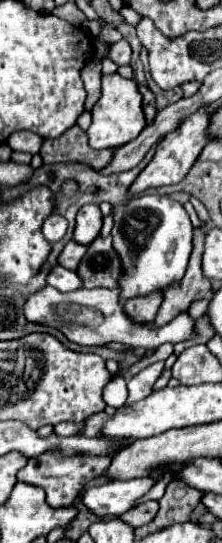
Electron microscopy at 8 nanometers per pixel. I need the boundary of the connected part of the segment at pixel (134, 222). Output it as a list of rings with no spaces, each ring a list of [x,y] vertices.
[[[143,194],[117,206],[111,236],[123,264],[123,276],[119,280],[121,300],[127,300],[127,294],[139,292],[141,288],[145,288],[143,294],[149,294],[183,278],[193,248],[193,226],[189,214],[177,200],[159,194]]]

